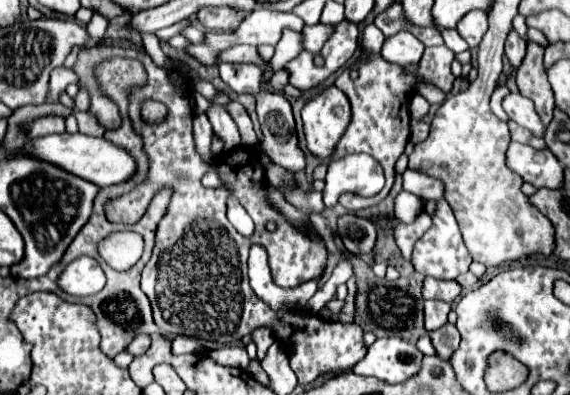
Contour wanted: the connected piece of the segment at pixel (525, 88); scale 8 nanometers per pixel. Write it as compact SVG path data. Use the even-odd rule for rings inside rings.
M530 41L528 53L516 71L516 85L522 95L534 101L542 123L548 125L552 121L552 111L554 111L554 93L550 89L550 83L546 81L542 57L544 57L544 47Z

